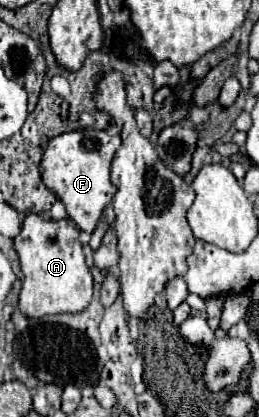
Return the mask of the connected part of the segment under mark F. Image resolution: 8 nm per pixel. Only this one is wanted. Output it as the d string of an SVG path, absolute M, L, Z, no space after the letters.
M73 130L59 134L49 140L43 160L41 160L41 178L43 184L57 194L57 198L65 204L69 218L83 232L93 232L103 208L113 200L117 188L109 180L111 160L121 146L119 134L109 134L107 130Z

